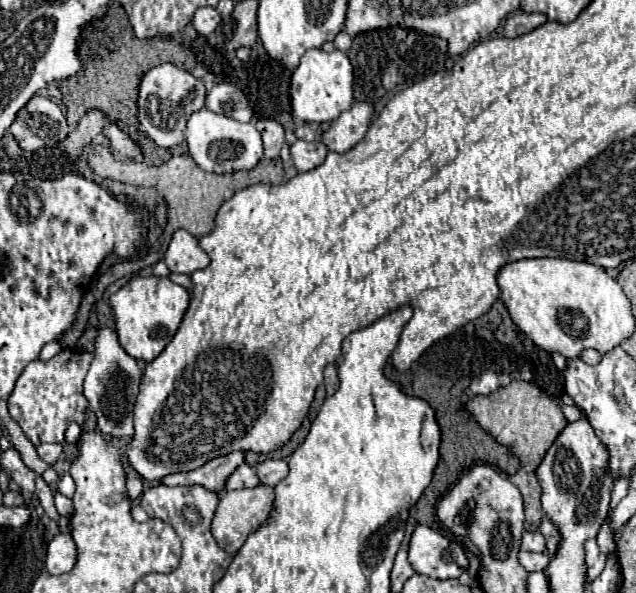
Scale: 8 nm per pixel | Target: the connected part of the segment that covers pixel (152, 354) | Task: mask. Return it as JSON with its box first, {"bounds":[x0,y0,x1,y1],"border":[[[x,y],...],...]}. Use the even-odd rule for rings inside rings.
{"bounds":[110,277,190,361],"border":[[[132,277],[124,287],[110,295],[110,309],[114,313],[114,329],[122,349],[138,361],[154,361],[170,343],[182,323],[190,295],[184,287],[166,277]]]}

